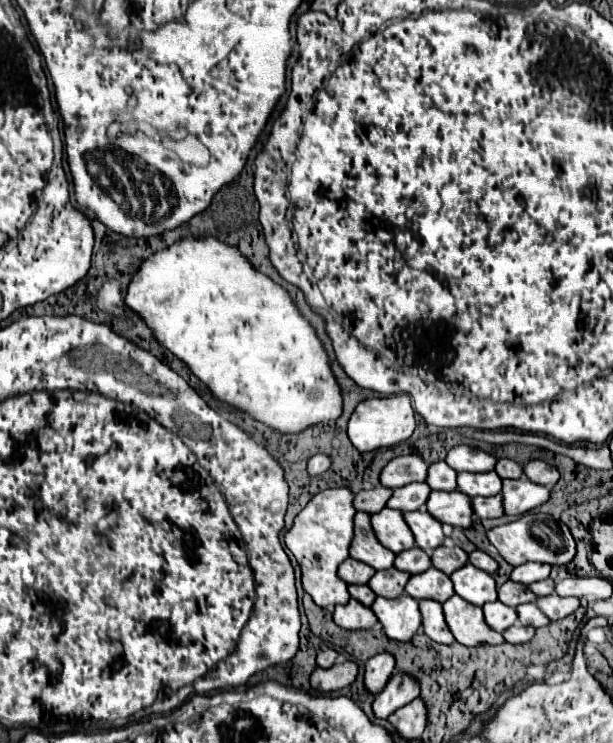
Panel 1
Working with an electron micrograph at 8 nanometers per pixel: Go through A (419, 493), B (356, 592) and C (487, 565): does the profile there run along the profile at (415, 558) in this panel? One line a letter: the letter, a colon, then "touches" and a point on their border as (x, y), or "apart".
A: apart
B: apart
C: apart

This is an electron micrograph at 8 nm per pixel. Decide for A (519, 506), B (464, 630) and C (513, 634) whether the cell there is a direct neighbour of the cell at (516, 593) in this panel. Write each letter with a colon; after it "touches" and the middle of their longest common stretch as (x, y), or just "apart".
A: apart
B: apart
C: apart

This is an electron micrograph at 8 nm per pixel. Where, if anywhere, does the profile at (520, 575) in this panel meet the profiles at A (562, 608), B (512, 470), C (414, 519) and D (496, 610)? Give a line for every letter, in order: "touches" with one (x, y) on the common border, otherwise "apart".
A: apart
B: apart
C: apart
D: apart

